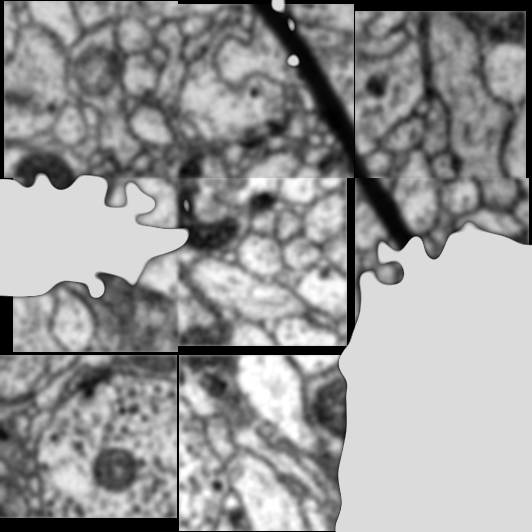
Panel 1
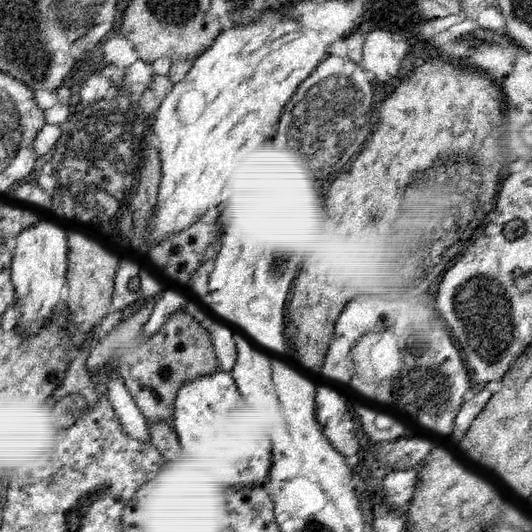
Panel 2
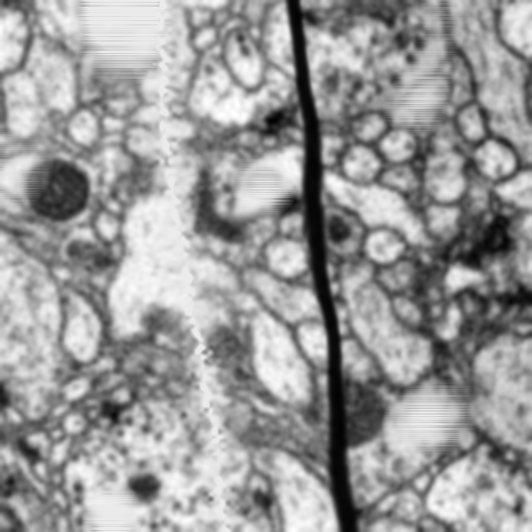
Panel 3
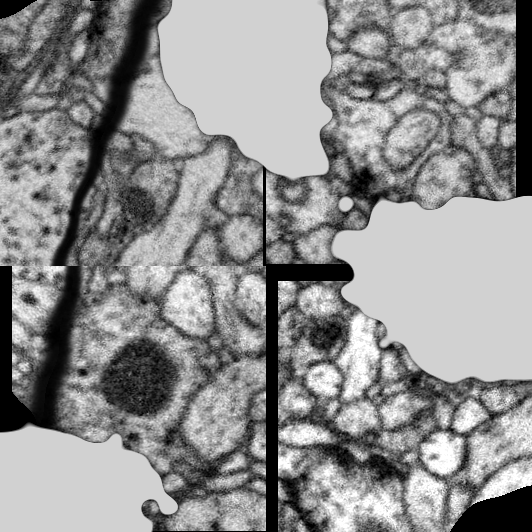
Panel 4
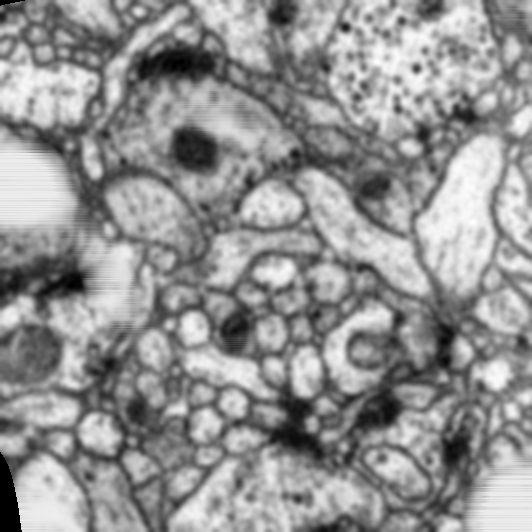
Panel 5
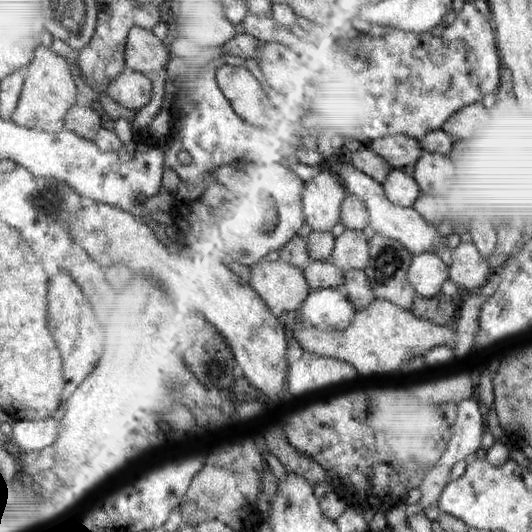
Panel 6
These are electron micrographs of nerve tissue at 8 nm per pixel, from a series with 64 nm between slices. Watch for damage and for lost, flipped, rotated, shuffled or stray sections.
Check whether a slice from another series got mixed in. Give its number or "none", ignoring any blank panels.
2

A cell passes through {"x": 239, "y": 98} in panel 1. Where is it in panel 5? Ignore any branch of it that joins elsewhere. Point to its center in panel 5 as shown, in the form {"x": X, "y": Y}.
{"x": 418, "y": 433}

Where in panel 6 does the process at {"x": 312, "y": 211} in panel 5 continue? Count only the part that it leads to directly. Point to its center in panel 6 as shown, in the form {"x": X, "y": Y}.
{"x": 257, "y": 341}

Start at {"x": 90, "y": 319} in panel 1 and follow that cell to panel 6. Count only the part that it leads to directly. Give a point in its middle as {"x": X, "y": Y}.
{"x": 81, "y": 337}

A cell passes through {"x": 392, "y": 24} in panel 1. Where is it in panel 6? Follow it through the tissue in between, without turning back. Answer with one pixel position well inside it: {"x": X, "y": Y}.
{"x": 419, "y": 11}

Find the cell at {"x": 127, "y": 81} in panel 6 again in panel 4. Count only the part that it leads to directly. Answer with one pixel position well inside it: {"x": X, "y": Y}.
{"x": 372, "y": 43}

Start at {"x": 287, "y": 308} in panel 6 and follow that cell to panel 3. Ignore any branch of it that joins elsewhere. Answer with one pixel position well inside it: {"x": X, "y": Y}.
{"x": 287, "y": 259}

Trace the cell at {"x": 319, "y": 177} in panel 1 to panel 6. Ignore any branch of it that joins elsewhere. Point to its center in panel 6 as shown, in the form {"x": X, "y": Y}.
{"x": 323, "y": 197}

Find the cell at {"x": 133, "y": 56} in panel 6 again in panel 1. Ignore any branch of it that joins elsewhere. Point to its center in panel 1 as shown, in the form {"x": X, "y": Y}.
{"x": 131, "y": 38}

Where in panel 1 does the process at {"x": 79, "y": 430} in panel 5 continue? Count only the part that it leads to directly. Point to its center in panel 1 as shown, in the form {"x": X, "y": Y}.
{"x": 461, "y": 197}

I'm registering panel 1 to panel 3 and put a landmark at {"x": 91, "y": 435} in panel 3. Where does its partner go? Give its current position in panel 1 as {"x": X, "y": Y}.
{"x": 64, "y": 415}

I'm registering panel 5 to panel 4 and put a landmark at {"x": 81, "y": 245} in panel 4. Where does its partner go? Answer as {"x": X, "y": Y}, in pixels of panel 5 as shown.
{"x": 339, "y": 127}

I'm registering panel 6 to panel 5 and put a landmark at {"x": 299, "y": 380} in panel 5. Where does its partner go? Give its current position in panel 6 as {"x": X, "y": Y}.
{"x": 335, "y": 194}

